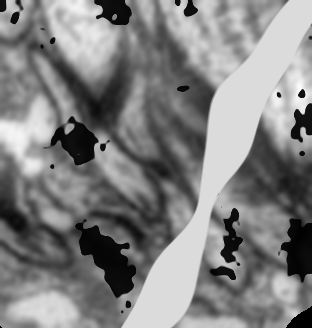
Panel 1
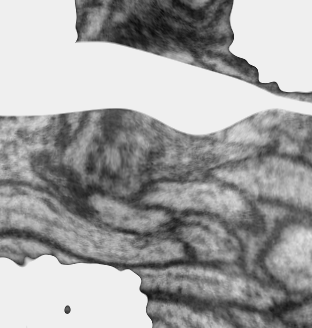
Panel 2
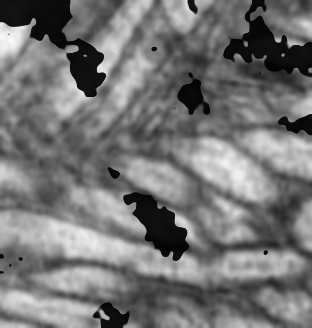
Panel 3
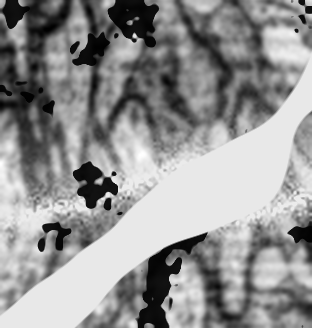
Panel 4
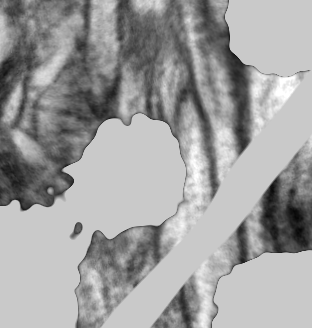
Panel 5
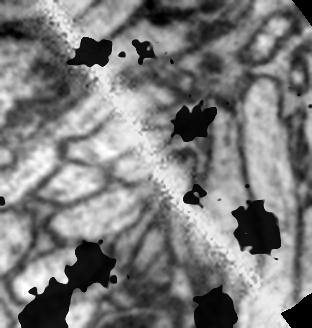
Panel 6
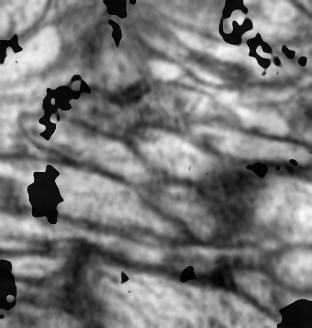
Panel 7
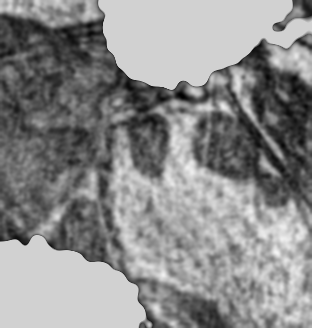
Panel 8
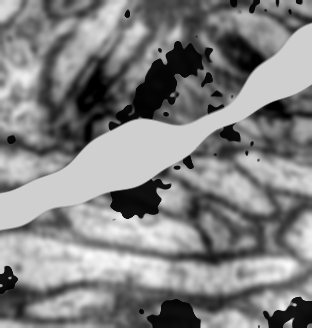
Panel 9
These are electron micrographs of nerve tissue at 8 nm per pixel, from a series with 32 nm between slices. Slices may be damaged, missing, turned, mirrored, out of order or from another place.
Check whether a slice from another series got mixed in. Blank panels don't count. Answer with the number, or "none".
8

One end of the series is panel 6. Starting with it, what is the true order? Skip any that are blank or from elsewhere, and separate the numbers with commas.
6, 3, 9, 2, 5, 7, 4, 1

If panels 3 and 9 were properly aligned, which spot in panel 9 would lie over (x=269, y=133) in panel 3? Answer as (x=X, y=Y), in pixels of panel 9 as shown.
(x=264, y=156)

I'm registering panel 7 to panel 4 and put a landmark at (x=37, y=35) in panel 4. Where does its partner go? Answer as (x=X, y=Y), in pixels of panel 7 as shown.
(x=25, y=210)

